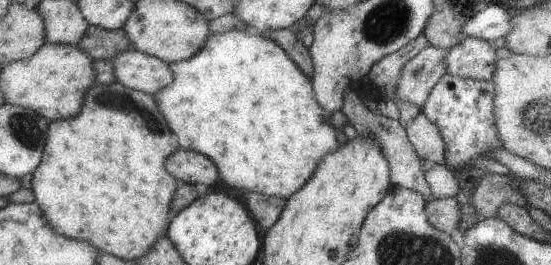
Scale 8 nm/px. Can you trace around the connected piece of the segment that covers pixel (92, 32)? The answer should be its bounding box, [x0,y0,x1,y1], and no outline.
[80,25,134,61]

